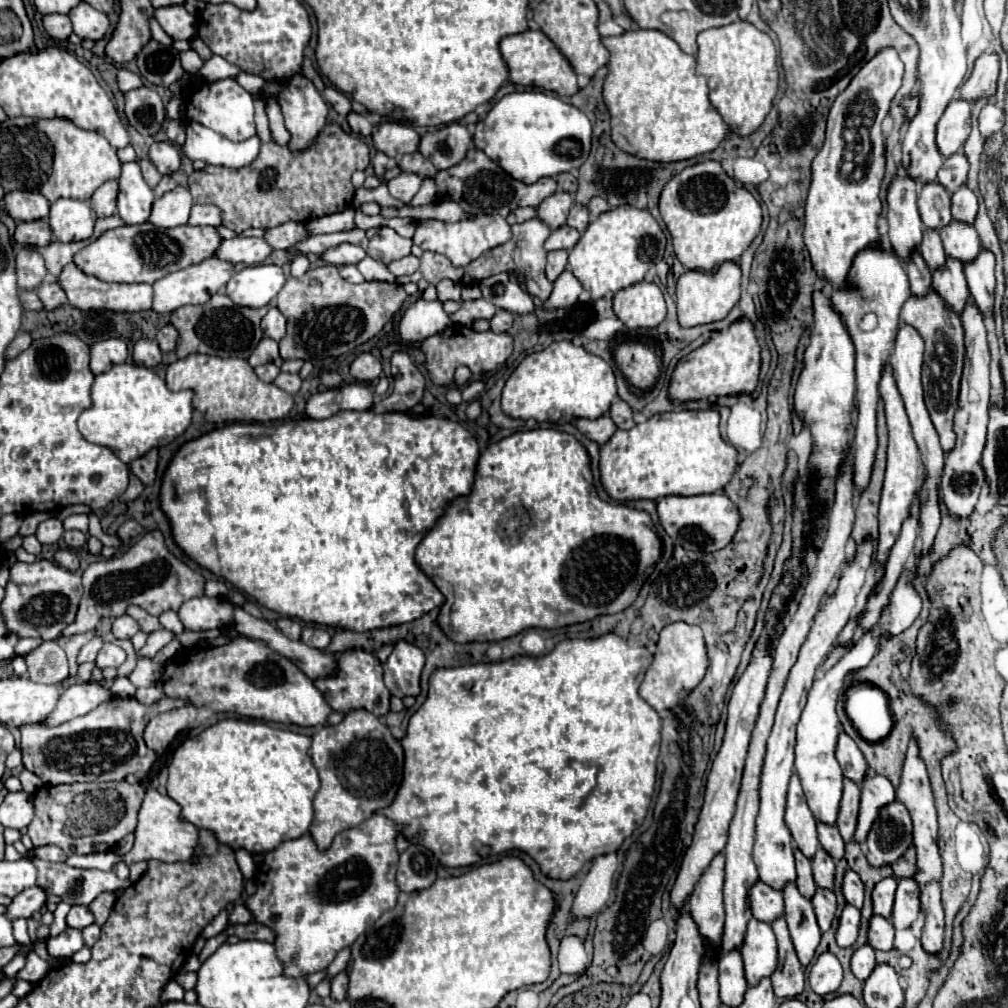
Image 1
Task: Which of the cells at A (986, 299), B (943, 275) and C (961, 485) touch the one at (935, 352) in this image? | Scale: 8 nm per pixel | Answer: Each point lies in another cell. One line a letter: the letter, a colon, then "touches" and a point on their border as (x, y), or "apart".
A: apart
B: touches (945, 300)
C: touches (959, 384)

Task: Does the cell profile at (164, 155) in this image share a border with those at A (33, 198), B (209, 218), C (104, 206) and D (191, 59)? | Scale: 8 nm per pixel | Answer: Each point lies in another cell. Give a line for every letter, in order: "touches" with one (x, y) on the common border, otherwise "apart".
A: apart
B: apart
C: apart
D: apart

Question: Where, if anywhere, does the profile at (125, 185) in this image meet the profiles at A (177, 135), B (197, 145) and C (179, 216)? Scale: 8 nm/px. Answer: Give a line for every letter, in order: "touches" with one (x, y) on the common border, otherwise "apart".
A: apart
B: apart
C: touches (151, 208)

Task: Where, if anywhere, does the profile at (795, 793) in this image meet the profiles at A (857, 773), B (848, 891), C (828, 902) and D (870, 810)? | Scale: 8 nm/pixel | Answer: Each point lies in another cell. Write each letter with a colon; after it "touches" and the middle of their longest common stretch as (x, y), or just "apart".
A: apart
B: apart
C: apart
D: apart

